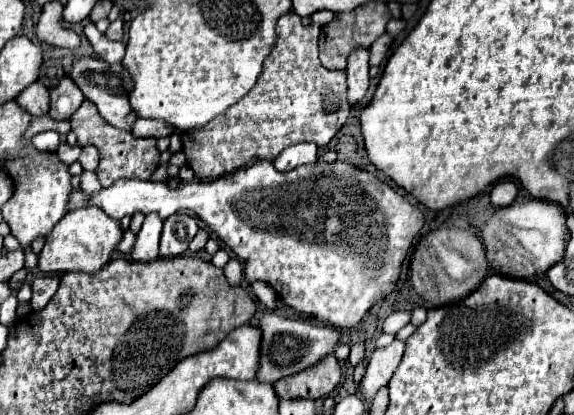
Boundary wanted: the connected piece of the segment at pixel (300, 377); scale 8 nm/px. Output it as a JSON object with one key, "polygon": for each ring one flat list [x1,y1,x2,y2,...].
{"polygon":[[331,353,329,357,325,357,325,361,319,361,317,365,311,365,309,369,303,369,293,377,277,381,275,391,283,399,293,397,319,399,331,393,339,385,339,381,341,381,341,367,337,357]]}

